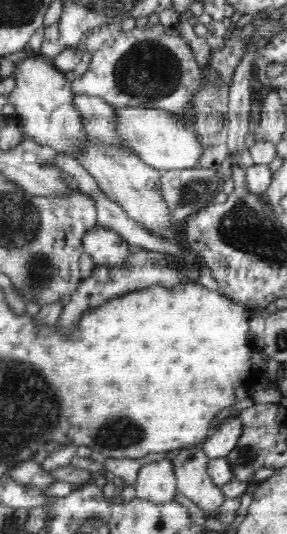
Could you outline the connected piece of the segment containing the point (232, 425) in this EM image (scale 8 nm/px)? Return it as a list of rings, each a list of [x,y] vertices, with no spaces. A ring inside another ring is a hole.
[[[239,416],[229,417],[222,421],[213,435],[207,437],[200,447],[209,458],[218,458],[228,455],[236,447],[242,433],[243,423]]]

